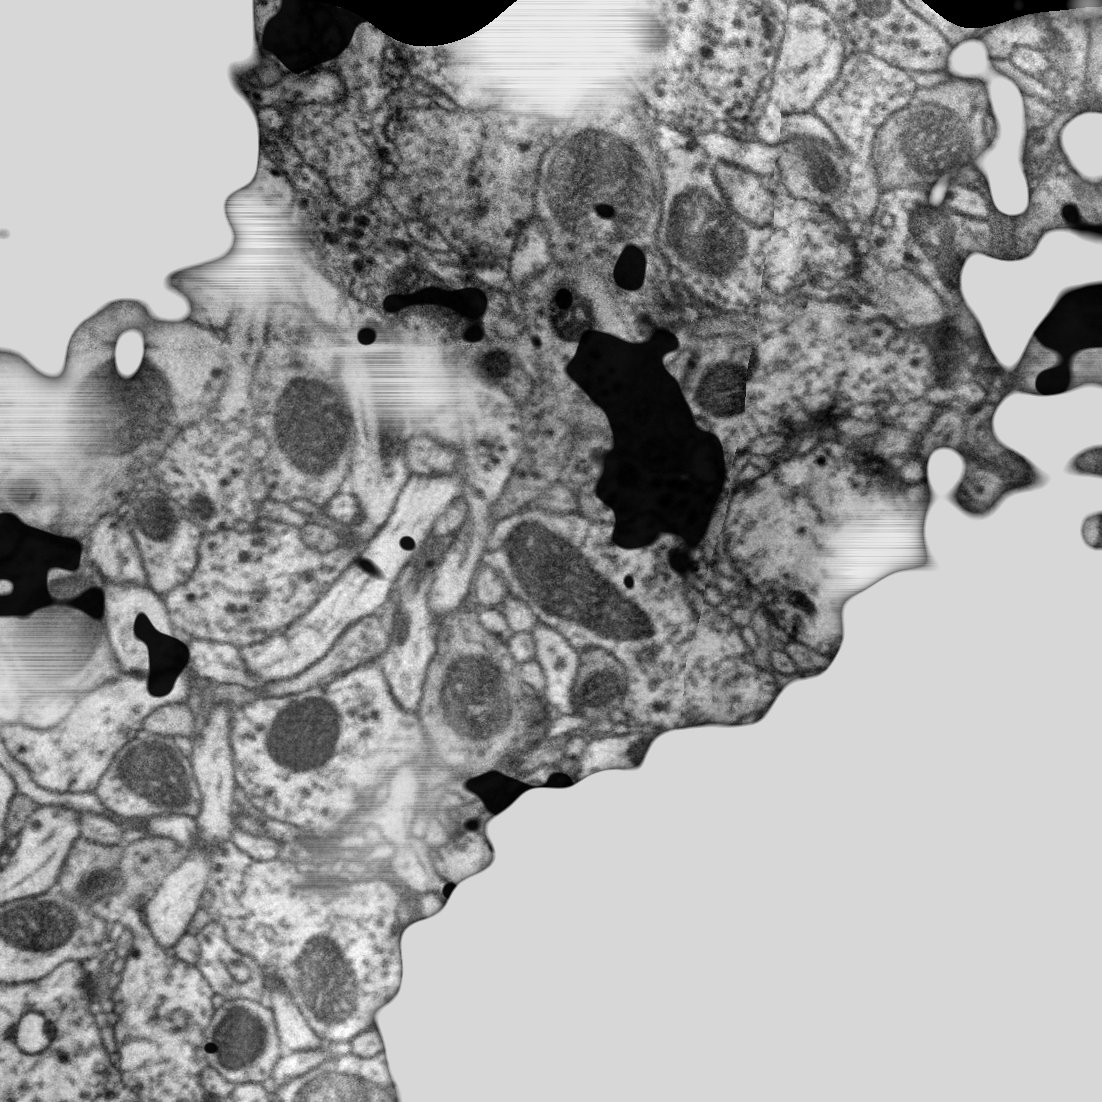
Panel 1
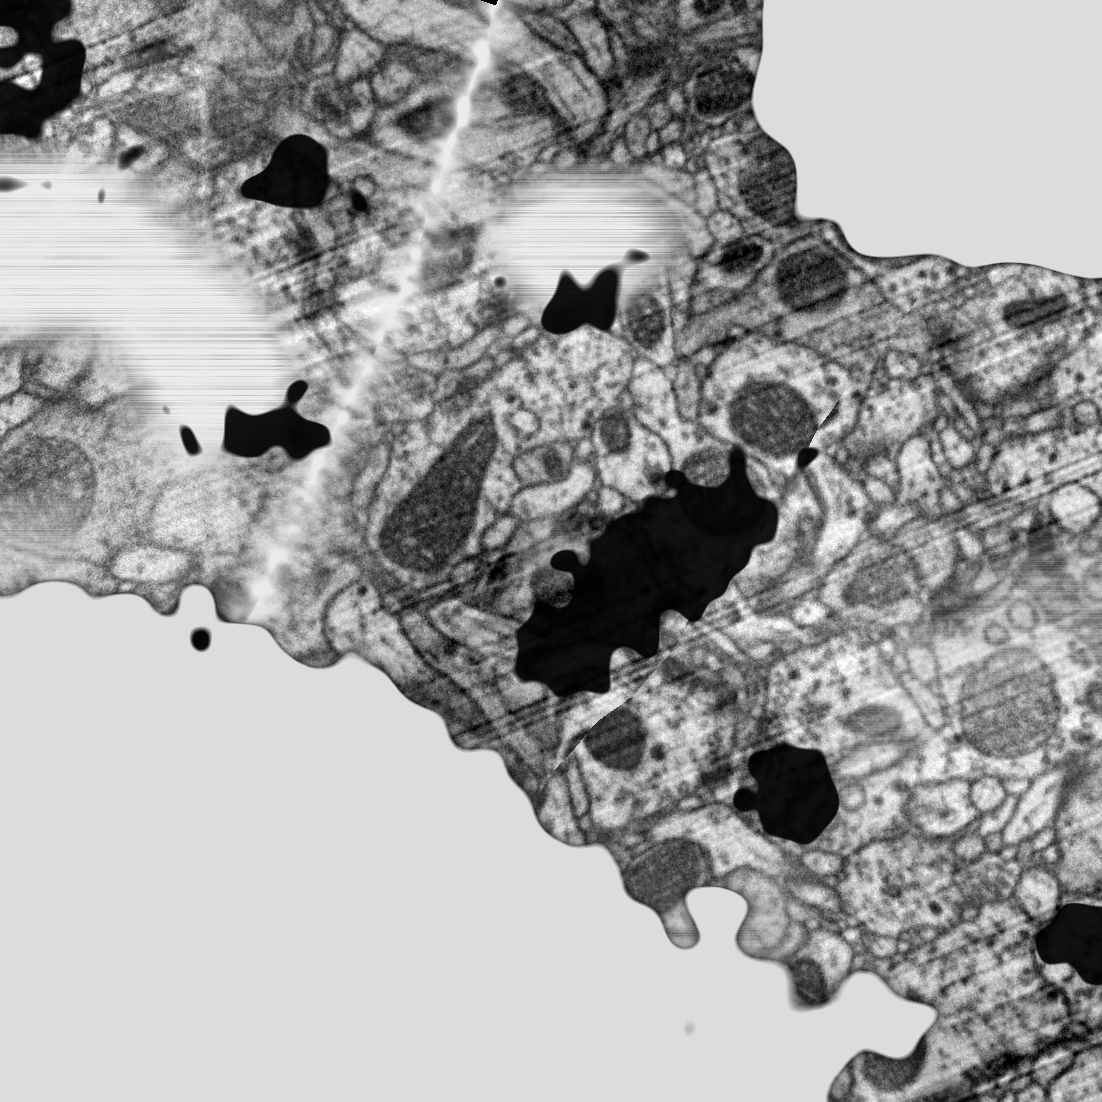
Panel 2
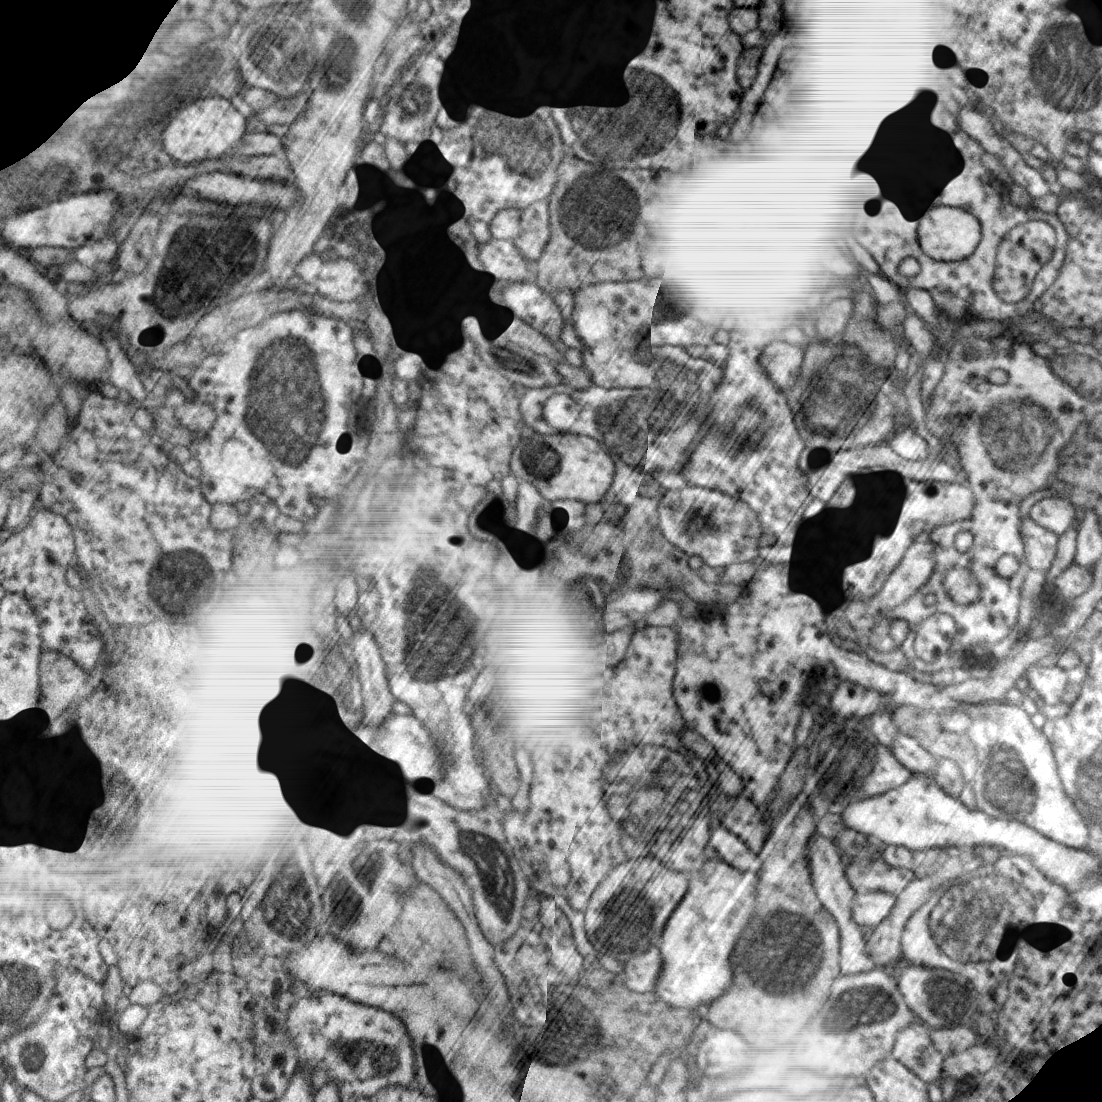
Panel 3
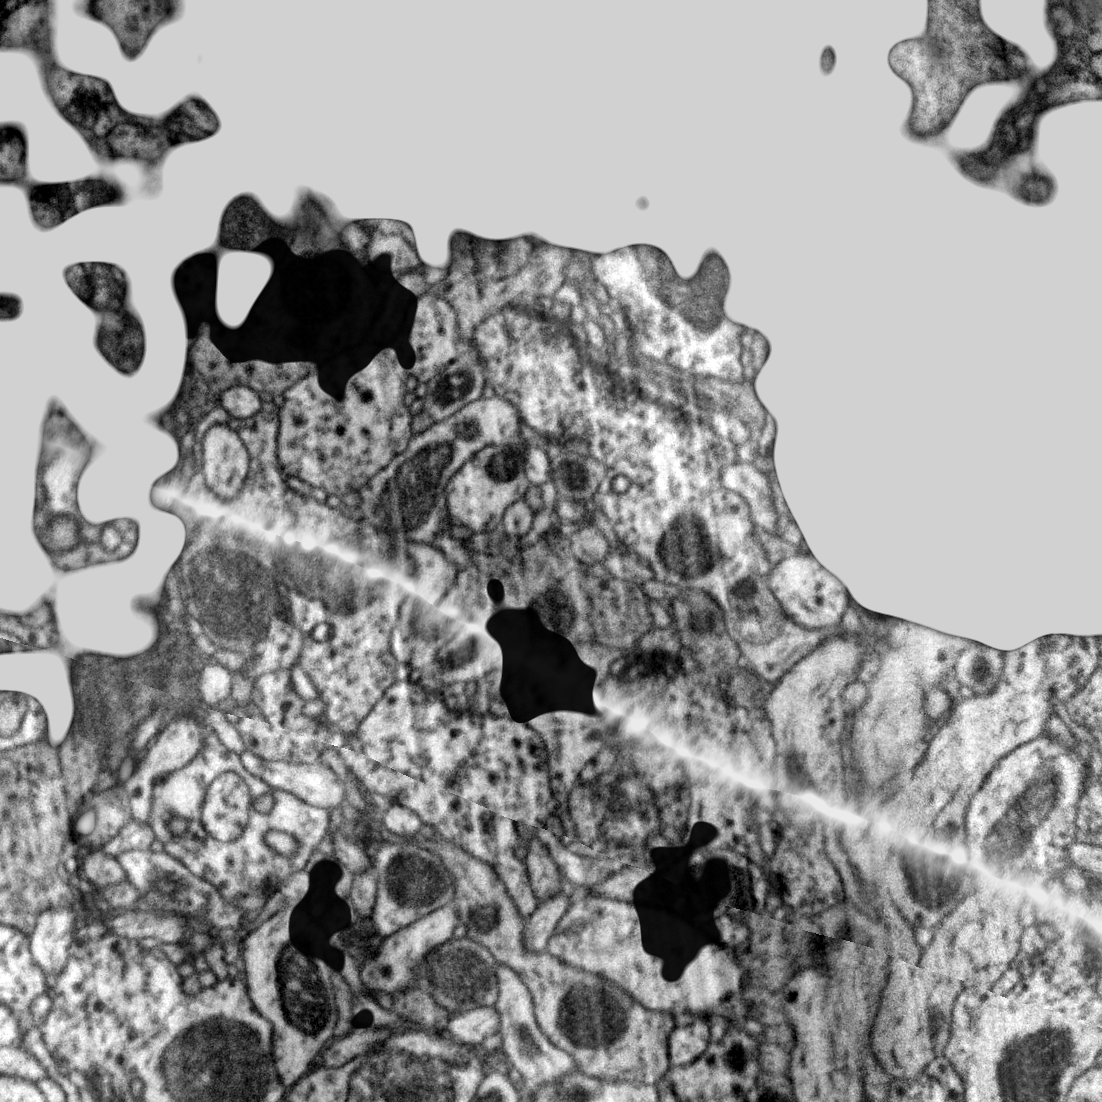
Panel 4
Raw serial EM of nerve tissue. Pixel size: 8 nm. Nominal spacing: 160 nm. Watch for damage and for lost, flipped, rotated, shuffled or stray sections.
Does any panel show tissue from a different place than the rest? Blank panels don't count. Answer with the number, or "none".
none

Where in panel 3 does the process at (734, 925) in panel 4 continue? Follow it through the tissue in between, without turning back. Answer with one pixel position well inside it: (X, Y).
(643, 971)

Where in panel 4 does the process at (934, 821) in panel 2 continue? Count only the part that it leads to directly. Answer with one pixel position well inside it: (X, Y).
(133, 836)

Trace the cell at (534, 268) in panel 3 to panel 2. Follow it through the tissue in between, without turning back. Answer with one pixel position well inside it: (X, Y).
(696, 230)

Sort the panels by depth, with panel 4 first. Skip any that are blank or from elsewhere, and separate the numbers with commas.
4, 3, 2, 1

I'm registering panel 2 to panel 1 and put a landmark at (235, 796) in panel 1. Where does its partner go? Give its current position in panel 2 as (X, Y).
(684, 806)

